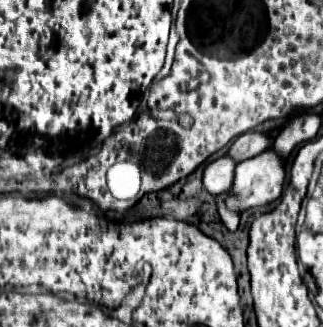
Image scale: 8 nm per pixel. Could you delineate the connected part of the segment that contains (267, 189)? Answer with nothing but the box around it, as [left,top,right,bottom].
[225,149,283,213]

